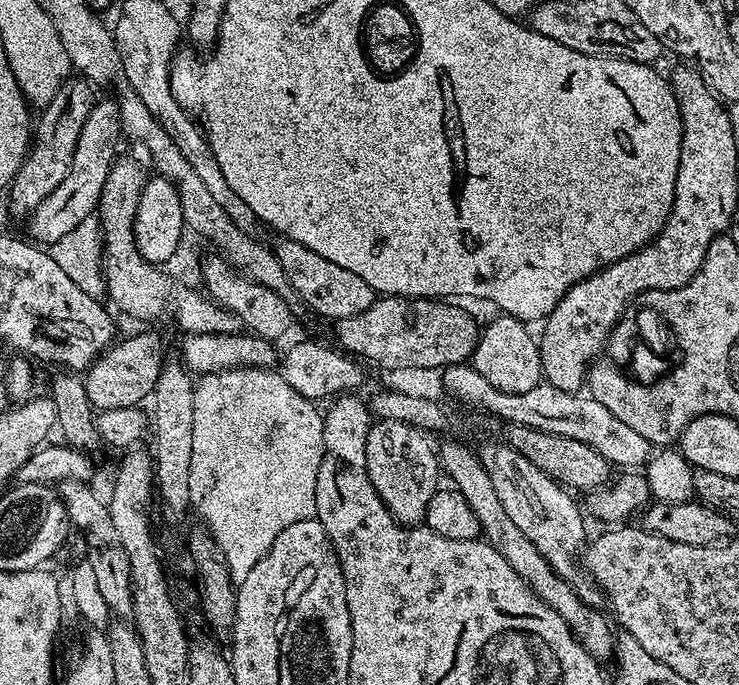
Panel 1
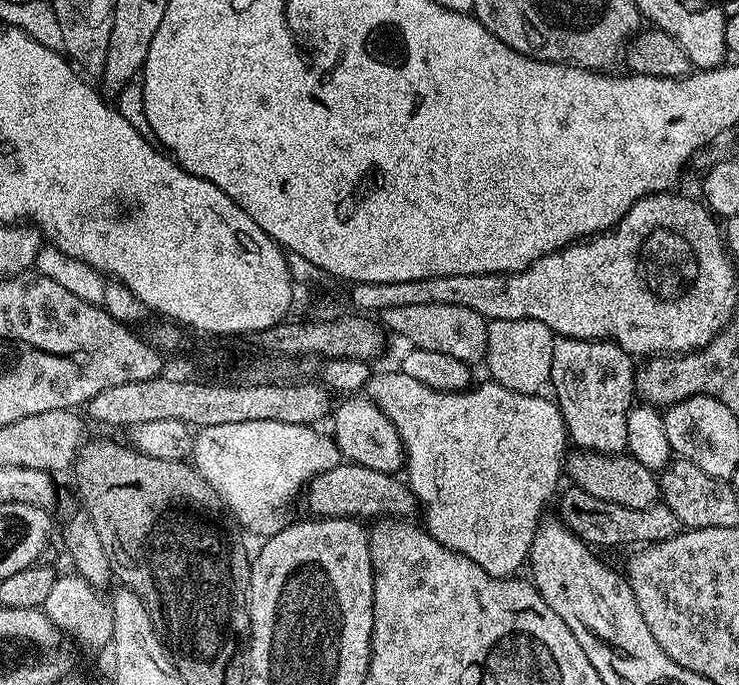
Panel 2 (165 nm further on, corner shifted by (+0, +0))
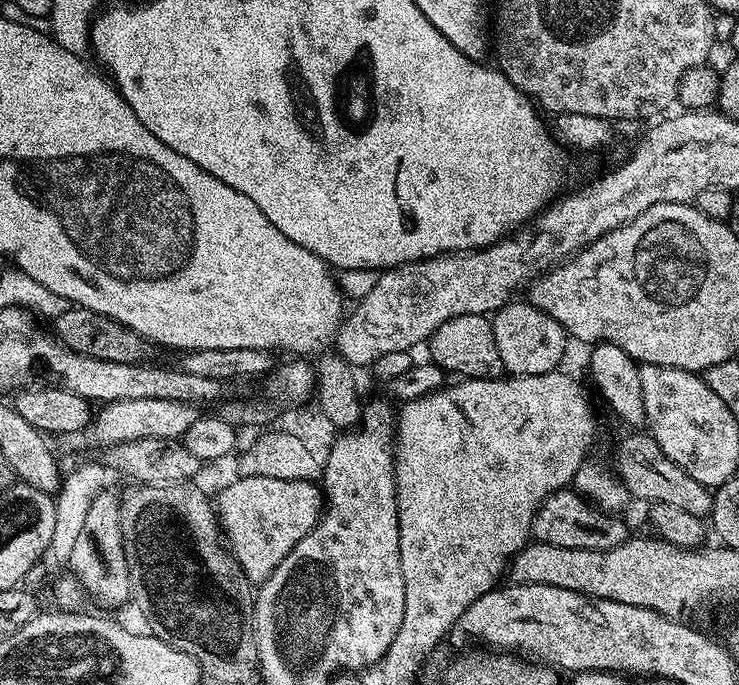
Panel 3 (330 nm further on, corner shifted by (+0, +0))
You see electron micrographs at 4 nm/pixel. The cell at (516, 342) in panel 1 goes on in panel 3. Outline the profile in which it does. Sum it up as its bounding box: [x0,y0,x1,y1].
[490,302,570,376]

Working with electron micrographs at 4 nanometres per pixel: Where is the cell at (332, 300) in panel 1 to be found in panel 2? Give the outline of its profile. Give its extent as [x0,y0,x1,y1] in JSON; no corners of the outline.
[382,306,489,366]

